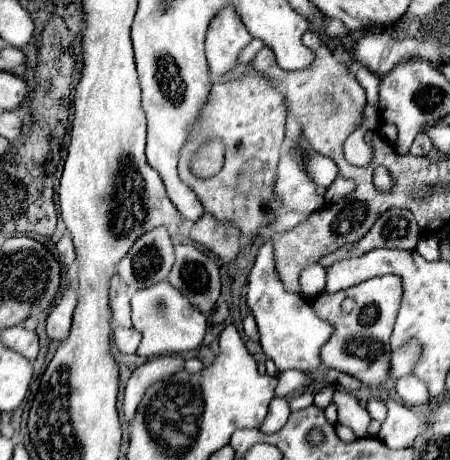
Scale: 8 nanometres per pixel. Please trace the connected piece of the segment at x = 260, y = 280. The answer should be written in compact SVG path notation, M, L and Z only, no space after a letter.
M266 242L260 246L256 264L252 272L248 274L248 308L252 306L252 314L256 318L258 330L260 330L260 344L268 358L274 360L276 368L282 372L286 370L286 364L298 364L298 354L302 354L302 348L318 348L326 344L326 338L332 336L332 324L324 322L316 316L312 304L302 298L300 294L292 294L284 290L280 284L280 278L274 270L274 250L272 242Z

